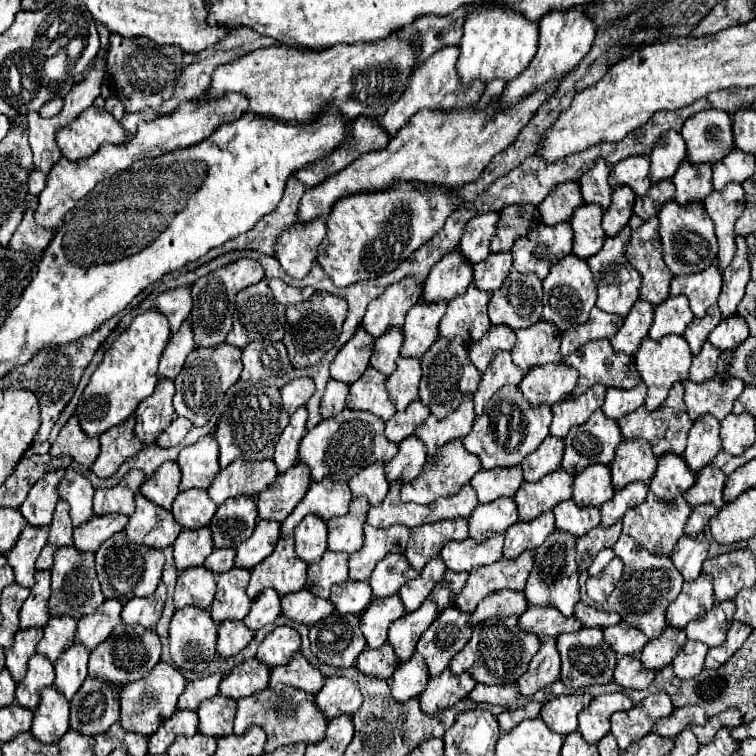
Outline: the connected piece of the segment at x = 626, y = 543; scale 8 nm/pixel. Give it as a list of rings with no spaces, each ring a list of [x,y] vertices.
[[[621,535],[619,541],[613,546],[613,551],[616,557],[620,558],[625,567],[623,567],[623,577],[619,579],[615,591],[601,603],[601,609],[605,611],[615,611],[623,617],[623,621],[631,623],[633,627],[639,627],[645,635],[649,635],[649,639],[653,637],[659,637],[665,629],[665,609],[667,605],[679,595],[681,591],[681,585],[683,585],[683,577],[681,573],[675,569],[675,565],[671,563],[669,557],[657,557],[657,555],[651,555],[647,549],[643,549],[635,539],[627,537],[627,535]]]

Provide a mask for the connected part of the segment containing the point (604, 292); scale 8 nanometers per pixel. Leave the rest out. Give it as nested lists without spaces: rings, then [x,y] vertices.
[[[627,225],[615,237],[607,237],[601,251],[587,259],[587,263],[593,271],[597,289],[599,289],[597,307],[603,311],[609,311],[609,313],[617,313],[621,317],[625,317],[631,311],[633,303],[639,299],[639,287],[641,287],[641,275],[625,259],[625,247],[629,243],[629,237],[631,237],[631,227]]]

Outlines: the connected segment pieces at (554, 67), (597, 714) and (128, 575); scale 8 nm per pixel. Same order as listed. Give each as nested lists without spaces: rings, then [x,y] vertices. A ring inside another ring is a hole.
[[[569,7],[567,11],[547,11],[547,15],[543,15],[543,19],[539,21],[539,51],[533,57],[533,61],[527,65],[523,75],[517,75],[505,87],[505,91],[501,95],[503,107],[515,105],[515,103],[519,103],[521,97],[539,89],[543,83],[561,79],[567,73],[571,73],[575,69],[575,65],[589,53],[593,39],[595,39],[595,23],[583,9]]]
[[[605,693],[595,697],[589,707],[579,713],[579,733],[587,743],[597,743],[609,733],[609,717],[615,711],[627,711],[631,699],[625,693]]]
[[[125,531],[109,537],[97,549],[97,579],[101,583],[101,591],[107,599],[119,599],[121,603],[127,603],[135,597],[151,595],[161,581],[163,565],[165,565],[163,551],[135,545]]]

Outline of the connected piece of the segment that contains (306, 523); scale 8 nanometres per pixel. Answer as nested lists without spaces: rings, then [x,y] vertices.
[[[307,515],[295,527],[295,551],[307,563],[315,563],[327,551],[327,523],[319,515]]]

